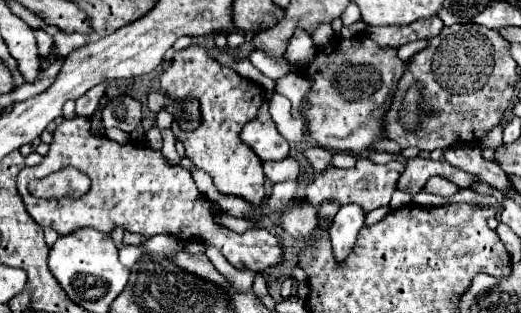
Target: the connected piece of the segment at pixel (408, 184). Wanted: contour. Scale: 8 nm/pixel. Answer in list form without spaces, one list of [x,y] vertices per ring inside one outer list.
[[[415,157],[407,159],[405,171],[399,178],[397,189],[403,193],[409,193],[409,195],[417,195],[425,187],[425,183],[435,175],[439,175],[447,181],[453,181],[461,189],[465,189],[465,187],[471,189],[471,187],[475,187],[475,183],[479,183],[477,177],[473,177],[471,173],[465,173],[463,169],[449,165],[447,161],[431,161],[431,159]]]

